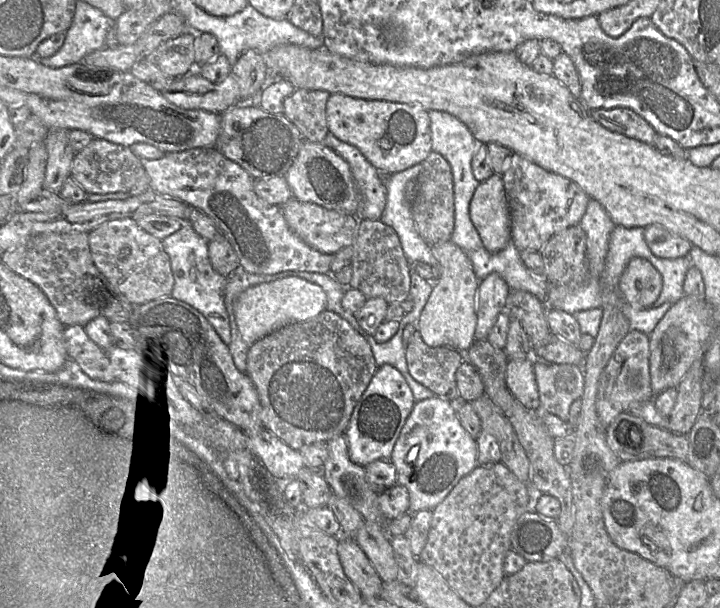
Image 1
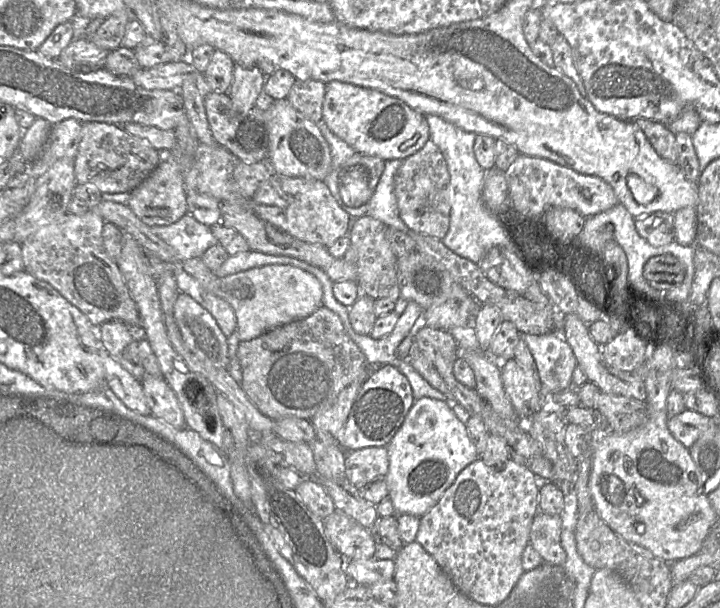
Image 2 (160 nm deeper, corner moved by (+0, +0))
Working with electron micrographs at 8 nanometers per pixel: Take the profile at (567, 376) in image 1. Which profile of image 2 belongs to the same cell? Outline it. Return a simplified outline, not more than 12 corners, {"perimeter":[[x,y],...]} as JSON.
{"perimeter":[[561,331],[521,335],[545,400],[572,387],[578,363]]}

